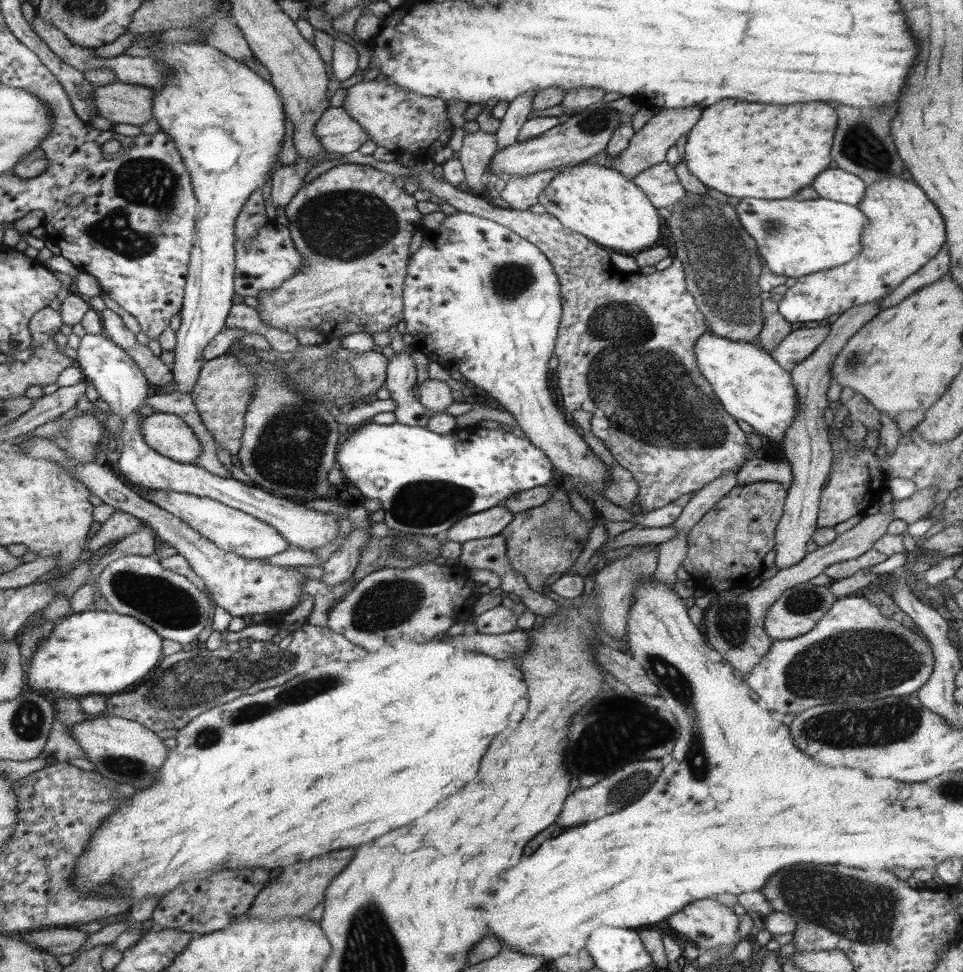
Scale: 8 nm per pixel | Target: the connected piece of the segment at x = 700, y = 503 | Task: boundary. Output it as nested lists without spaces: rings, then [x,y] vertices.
[[[723,474],[723,476],[719,476],[717,480],[705,484],[705,488],[697,490],[693,496],[689,496],[689,502],[685,504],[683,512],[681,512],[681,514],[677,516],[677,520],[673,522],[673,526],[679,528],[679,536],[677,536],[675,540],[663,542],[663,544],[659,544],[659,546],[653,548],[653,550],[655,550],[655,558],[657,558],[657,566],[655,566],[653,576],[655,576],[657,580],[663,580],[663,582],[667,582],[667,584],[675,584],[675,582],[679,580],[679,578],[675,576],[675,572],[677,572],[677,568],[681,568],[683,560],[687,558],[687,532],[689,532],[711,508],[715,508],[715,504],[717,504],[723,496],[727,496],[727,492],[731,492],[735,486],[737,486],[737,474]]]

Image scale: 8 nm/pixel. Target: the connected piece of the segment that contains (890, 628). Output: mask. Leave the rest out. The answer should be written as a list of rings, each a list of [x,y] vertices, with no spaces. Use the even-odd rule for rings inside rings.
[[[855,594],[839,598],[811,632],[793,640],[771,640],[767,654],[751,668],[751,672],[741,674],[741,680],[765,710],[775,716],[783,716],[789,712],[801,714],[819,704],[835,704],[845,700],[869,702],[879,698],[897,700],[899,696],[911,696],[929,680],[933,664],[933,652],[919,632],[885,616],[881,608]]]

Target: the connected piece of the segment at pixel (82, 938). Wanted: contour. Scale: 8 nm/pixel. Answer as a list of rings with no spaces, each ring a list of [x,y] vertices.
[[[41,928],[41,932],[31,932],[27,938],[33,940],[33,944],[47,948],[47,952],[53,952],[55,956],[61,954],[75,954],[81,946],[85,946],[89,932],[71,930],[71,928]]]

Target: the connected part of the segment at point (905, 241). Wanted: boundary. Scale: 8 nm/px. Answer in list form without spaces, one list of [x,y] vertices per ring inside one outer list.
[[[899,174],[887,176],[879,182],[873,182],[865,188],[865,196],[861,204],[857,204],[861,212],[869,218],[869,224],[863,230],[863,250],[853,258],[849,264],[843,264],[839,268],[821,270],[809,276],[801,276],[787,292],[781,294],[781,300],[777,302],[777,312],[789,320],[791,324],[807,324],[807,322],[819,322],[823,318],[829,318],[831,314],[843,314],[853,306],[869,304],[873,300],[879,300],[893,292],[907,276],[915,274],[923,264],[927,264],[943,246],[945,246],[945,220],[937,206],[927,198],[927,194],[913,182],[901,180]]]

